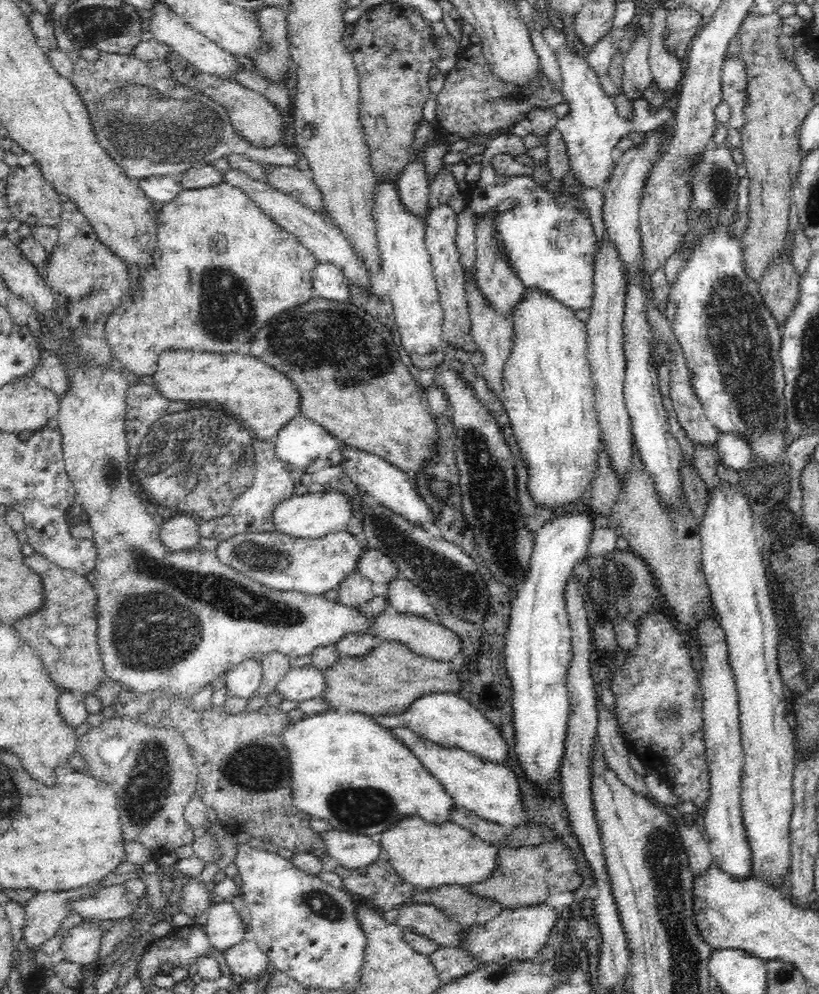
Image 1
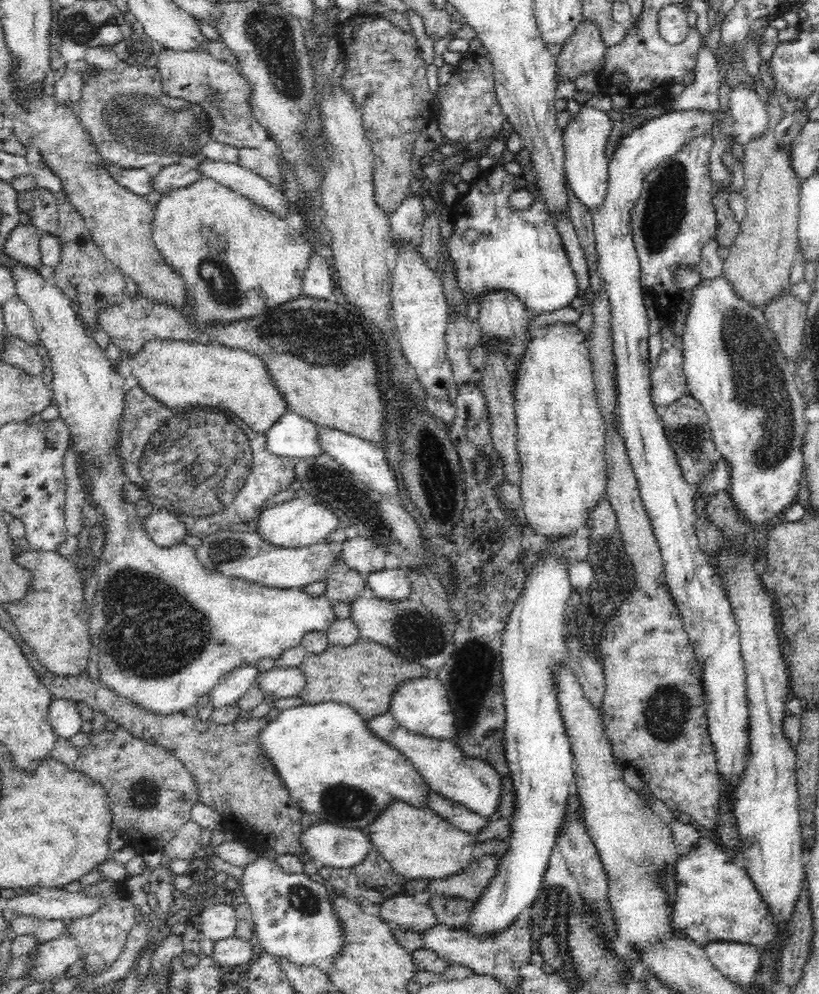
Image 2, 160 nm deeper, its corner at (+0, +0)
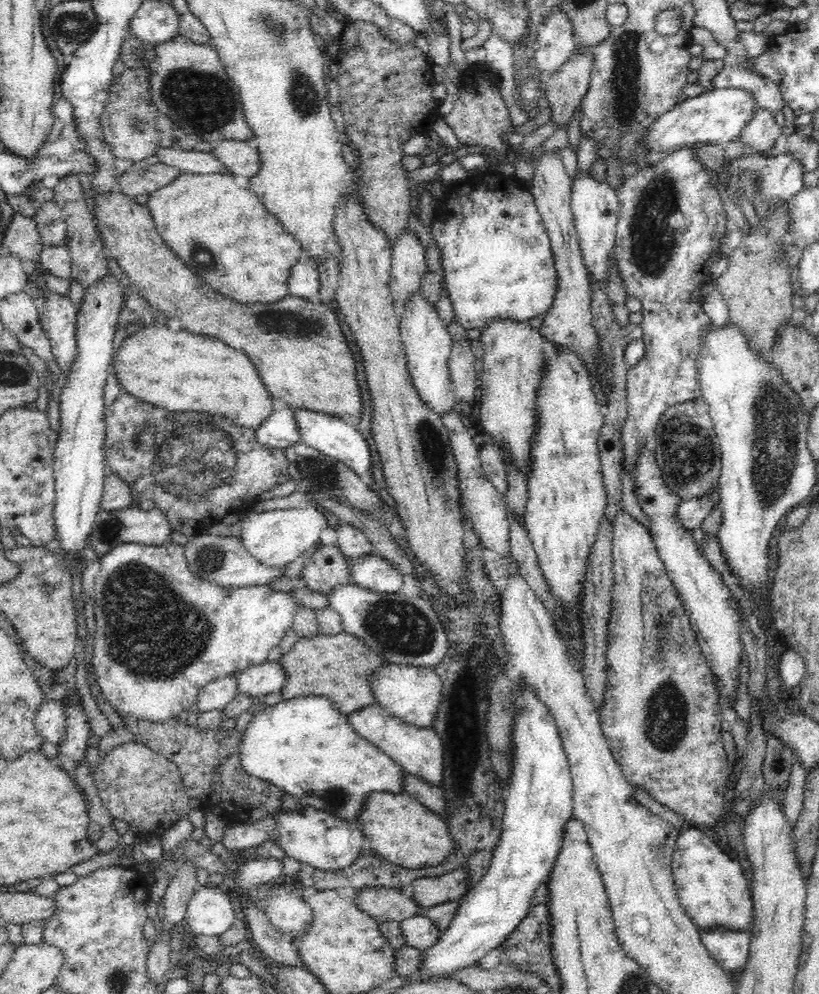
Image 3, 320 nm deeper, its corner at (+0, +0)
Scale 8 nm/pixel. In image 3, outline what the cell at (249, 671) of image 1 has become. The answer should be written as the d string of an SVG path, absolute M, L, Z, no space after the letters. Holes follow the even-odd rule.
M235 673L223 676L206 684L198 693L197 706L199 712L222 710L238 693Z

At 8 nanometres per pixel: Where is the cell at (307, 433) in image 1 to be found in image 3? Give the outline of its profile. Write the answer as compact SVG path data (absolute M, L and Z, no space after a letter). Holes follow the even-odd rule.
M272 398L272 414L254 429L254 440L266 448L282 449L302 441L294 413L280 398Z

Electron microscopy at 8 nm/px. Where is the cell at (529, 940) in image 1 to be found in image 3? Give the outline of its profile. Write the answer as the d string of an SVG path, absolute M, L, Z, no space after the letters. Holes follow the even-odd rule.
M423 914L401 920L400 926L406 945L420 951L434 946L441 935L441 931L435 927L433 921Z

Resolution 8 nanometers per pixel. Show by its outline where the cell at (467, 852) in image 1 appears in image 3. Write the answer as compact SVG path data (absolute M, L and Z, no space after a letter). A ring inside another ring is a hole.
M373 792L366 799L362 814L354 821L364 836L369 838L371 848L380 856L404 868L422 866L445 867L448 856L454 852L453 833L443 818L402 792Z

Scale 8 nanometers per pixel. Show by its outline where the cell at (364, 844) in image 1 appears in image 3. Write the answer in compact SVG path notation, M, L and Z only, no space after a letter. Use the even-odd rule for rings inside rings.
M304 807L298 812L284 811L280 816L272 818L262 818L256 820L256 824L232 824L224 828L224 836L221 843L230 850L251 849L264 844L264 842L276 842L286 857L294 858L302 863L309 864L317 870L336 871L343 870L350 866L357 856L362 852L362 842L364 842L364 833L354 821L349 822L339 818L337 814L330 814L328 811L317 810L312 807Z

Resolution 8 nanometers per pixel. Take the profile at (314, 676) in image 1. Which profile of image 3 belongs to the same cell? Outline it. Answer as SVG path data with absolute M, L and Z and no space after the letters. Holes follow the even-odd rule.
M266 661L235 672L238 693L262 698L272 692L280 692L287 676L279 662Z

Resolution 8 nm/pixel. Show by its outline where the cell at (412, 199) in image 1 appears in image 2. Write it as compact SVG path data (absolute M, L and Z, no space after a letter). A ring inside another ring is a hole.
M408 192L398 208L389 215L391 240L412 240L418 247L422 244L424 211L420 194Z

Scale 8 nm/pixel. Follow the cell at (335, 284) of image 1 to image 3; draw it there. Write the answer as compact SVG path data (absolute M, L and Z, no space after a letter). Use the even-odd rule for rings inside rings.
M303 252L290 272L290 295L316 301L320 290L319 267L317 261Z

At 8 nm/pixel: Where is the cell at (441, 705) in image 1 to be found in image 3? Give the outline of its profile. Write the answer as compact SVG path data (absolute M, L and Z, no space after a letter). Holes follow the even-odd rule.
M386 663L369 676L375 702L392 716L415 727L432 727L436 722L436 710L442 698L442 680L432 667L420 668L398 663Z

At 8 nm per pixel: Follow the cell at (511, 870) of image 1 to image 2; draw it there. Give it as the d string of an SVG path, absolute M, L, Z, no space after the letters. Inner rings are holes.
M481 855L473 866L466 867L466 872L446 880L433 880L429 882L425 896L456 896L469 901L475 901L490 886L490 882L498 874L501 857Z

